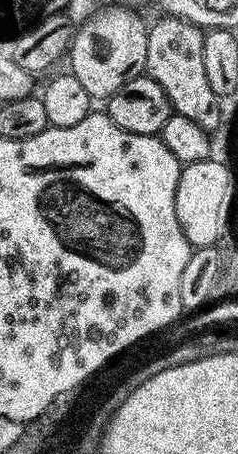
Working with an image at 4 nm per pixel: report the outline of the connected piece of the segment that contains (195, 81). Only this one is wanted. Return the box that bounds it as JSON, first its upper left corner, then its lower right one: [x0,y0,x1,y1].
[145,16,212,102]

